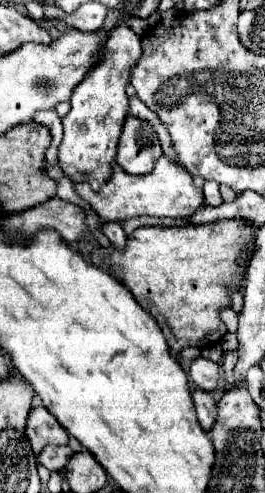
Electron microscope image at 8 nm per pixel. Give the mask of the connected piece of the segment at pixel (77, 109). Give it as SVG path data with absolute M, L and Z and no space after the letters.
M121 22L111 30L107 48L101 50L101 62L89 72L89 76L73 90L71 110L63 118L65 136L59 144L59 166L71 182L89 182L95 192L111 178L111 164L117 156L117 144L123 128L123 120L129 114L129 102L125 86L129 74L141 56L141 38Z

